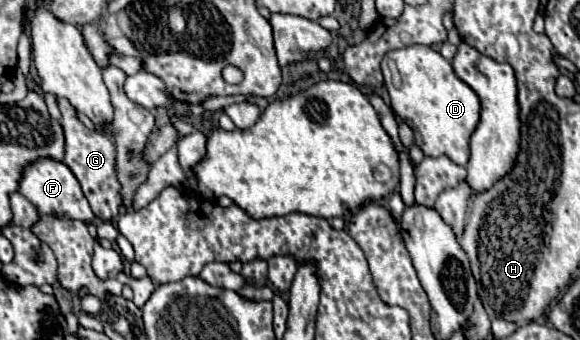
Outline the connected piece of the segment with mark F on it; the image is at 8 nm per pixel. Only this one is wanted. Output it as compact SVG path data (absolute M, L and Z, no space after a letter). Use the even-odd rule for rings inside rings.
M38 159L30 167L26 167L26 171L22 173L22 179L20 179L20 193L30 203L34 203L40 213L54 215L54 217L60 217L60 219L78 219L78 221L84 221L84 223L92 223L96 219L90 205L88 205L88 199L84 197L84 193L80 189L78 179L60 161Z

